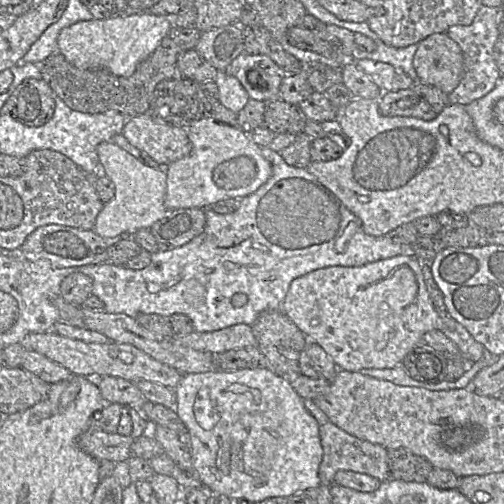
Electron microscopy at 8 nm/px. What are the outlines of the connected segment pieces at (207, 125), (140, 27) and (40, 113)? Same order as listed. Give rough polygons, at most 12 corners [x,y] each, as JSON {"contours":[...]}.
{"contours":[[[203,116],[166,173],[97,146],[115,195],[92,231],[150,228],[168,211],[245,197],[270,178],[263,148]],[[160,15],[92,18],[62,29],[79,69],[129,77],[169,35]],[[25,79],[6,100],[25,125],[53,116],[54,92],[44,79]]]}

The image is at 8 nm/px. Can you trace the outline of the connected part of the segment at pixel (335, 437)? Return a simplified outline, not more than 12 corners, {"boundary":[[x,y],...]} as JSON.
{"boundary":[[320,425],[321,484],[338,471],[391,478],[387,449]]}

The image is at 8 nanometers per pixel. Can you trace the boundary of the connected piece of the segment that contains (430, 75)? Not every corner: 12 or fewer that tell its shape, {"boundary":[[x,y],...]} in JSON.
{"boundary":[[446,33],[418,44],[418,82],[449,95],[463,77],[463,55]]}

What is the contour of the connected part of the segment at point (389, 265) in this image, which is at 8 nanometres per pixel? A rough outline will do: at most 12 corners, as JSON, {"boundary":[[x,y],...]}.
{"boundary":[[407,254],[297,277],[282,312],[338,370],[400,365],[440,317]]}

